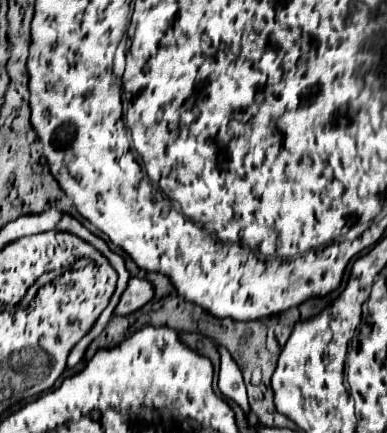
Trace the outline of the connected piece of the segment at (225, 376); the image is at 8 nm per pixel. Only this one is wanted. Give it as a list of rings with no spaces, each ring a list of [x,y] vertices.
[[[217,346],[219,352],[221,352],[221,370],[219,370],[219,390],[235,400],[241,410],[245,414],[249,414],[249,402],[247,402],[247,392],[245,392],[245,382],[243,382],[243,376],[241,376],[241,370],[237,366],[237,362],[231,358],[231,354],[223,348],[223,346]]]

